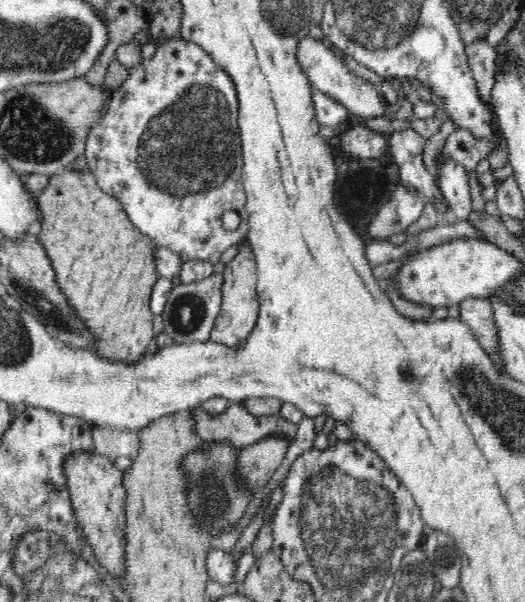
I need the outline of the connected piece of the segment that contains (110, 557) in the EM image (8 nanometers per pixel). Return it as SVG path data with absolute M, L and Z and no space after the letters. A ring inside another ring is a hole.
M71 452L64 461L64 476L70 493L73 511L84 533L84 538L93 550L97 561L108 574L120 579L125 571L126 489L123 472L106 456L96 452Z

